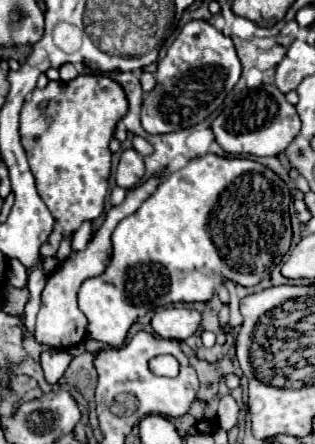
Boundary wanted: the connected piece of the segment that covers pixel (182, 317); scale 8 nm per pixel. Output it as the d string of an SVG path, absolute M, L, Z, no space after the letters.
M181 303L156 308L150 322L156 334L170 340L186 340L196 332L198 324L200 314Z

